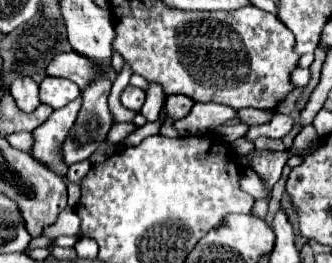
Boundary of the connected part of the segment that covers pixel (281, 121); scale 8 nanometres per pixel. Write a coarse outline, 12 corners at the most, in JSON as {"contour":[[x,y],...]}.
{"contour":[[273,114],[269,124],[253,126],[251,136],[283,138],[293,128],[293,118]]}

